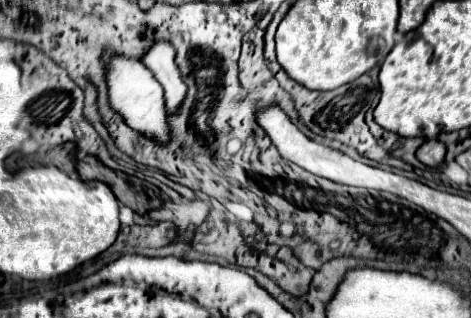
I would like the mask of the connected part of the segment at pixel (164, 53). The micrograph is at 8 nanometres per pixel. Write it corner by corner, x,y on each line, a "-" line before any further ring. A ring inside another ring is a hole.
156,42
148,54
142,58
154,78
162,84
166,96
166,112
174,112
186,96
186,84
180,78
180,70
174,62
174,48
170,42

